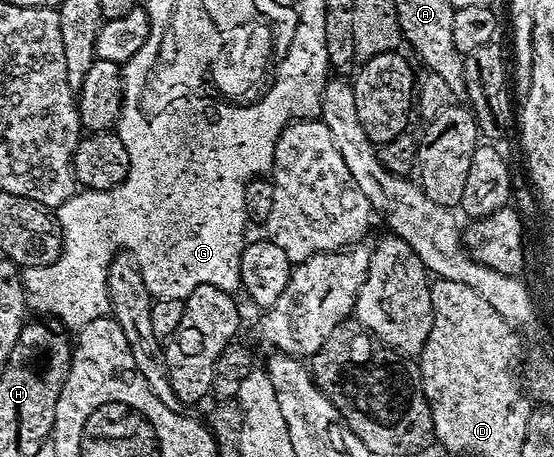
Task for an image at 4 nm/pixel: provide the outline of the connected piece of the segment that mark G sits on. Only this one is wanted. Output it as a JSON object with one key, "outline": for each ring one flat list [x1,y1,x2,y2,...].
{"outline":[[291,36,289,38,287,54,277,62,278,71,272,77,272,79,278,82,278,85,275,85,271,80,266,89,267,93,259,101,252,102,251,105,240,105,244,103,214,103,214,117,198,117,198,113,194,113,194,109,190,109,190,113,182,113,182,117,160,117,157,113,153,115,144,113,141,117,134,117,134,109,130,109,130,105,122,105,122,115,116,132,118,137,126,137,126,141,130,141,128,175,116,187,101,191,86,191,81,194,83,197,81,195,69,197,63,205,58,206,56,216,58,225,62,229,63,250,61,255,56,259,56,263,36,265,27,268,22,274,22,287,26,290,26,295,33,312,35,309,38,313,51,313,56,320,63,321,63,323,58,323,61,323,63,326,74,325,73,327,81,327,92,323,92,319,107,316,110,309,110,286,108,282,110,280,112,262,115,260,113,257,117,255,118,249,127,249,127,254,131,258,142,257,142,265,137,269,137,272,140,274,142,282,146,284,147,294,153,295,155,298,180,297,184,299,192,290,201,285,215,285,217,289,223,289,224,292,233,294,235,292,234,288,237,290,241,286,241,253,244,242,248,237,245,233,245,229,248,228,248,222,246,219,246,208,244,207,246,184,269,174,273,170,276,139,284,132,290,122,317,118,321,111,322,92,319,89,304,89,303,49,304,41,295,41]]}

